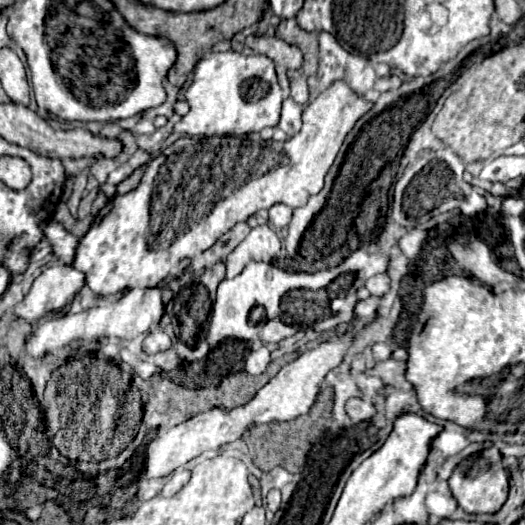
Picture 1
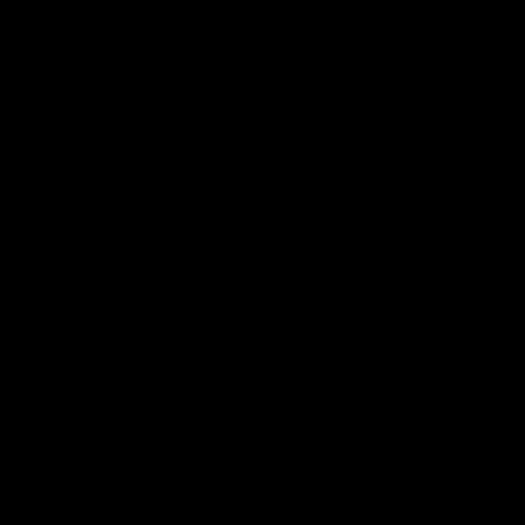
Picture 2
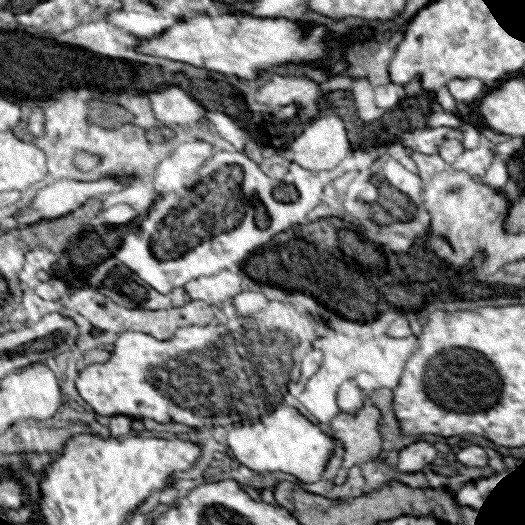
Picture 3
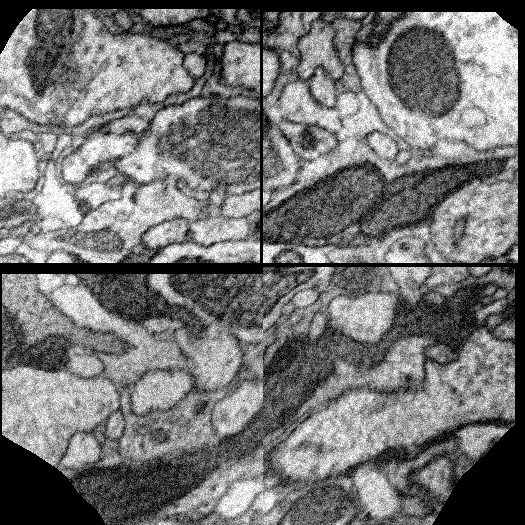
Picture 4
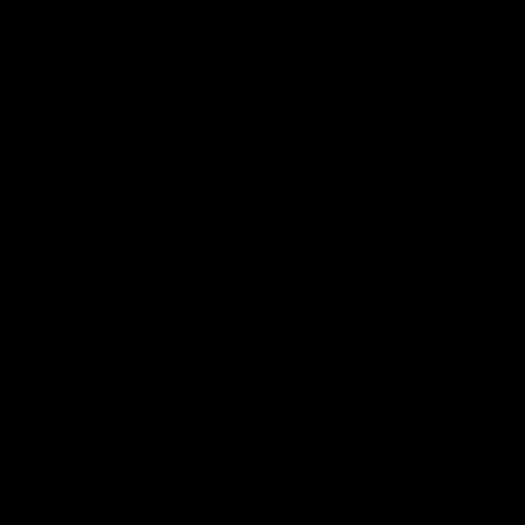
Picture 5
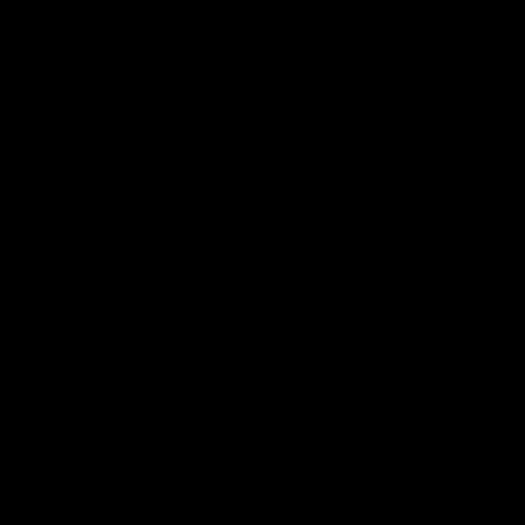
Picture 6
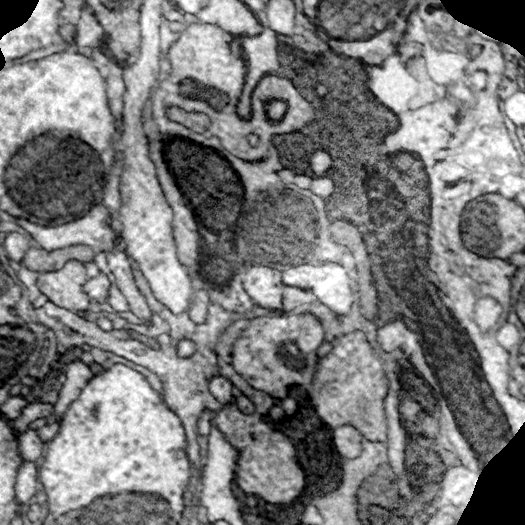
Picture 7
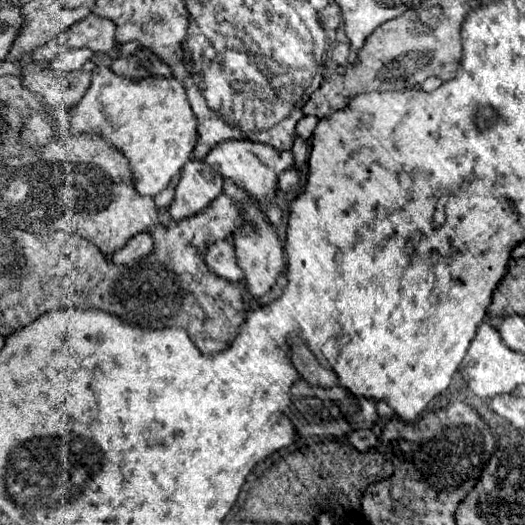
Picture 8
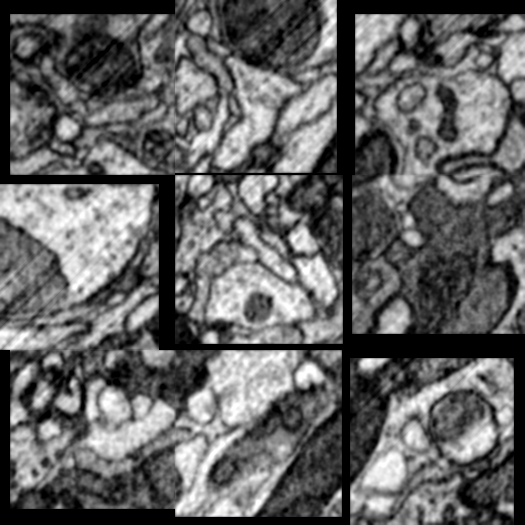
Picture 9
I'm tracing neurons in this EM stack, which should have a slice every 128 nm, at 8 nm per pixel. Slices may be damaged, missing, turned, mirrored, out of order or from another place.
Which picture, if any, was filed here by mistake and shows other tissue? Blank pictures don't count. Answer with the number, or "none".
8

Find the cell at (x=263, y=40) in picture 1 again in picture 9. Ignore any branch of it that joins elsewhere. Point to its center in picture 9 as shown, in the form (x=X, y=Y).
(x=194, y=86)

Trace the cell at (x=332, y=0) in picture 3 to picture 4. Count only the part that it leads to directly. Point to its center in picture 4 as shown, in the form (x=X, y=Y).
(x=436, y=478)

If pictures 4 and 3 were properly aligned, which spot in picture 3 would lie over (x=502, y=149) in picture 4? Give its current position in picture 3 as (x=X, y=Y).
(x=507, y=304)

